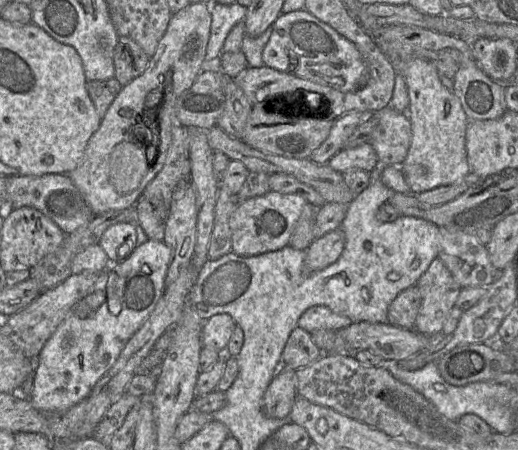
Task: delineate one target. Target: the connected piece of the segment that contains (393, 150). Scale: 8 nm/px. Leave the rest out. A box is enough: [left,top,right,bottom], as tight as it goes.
[369,106,412,166]

